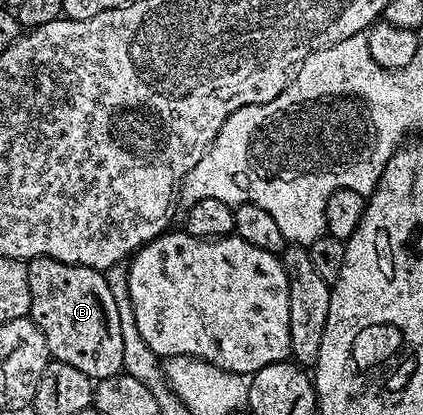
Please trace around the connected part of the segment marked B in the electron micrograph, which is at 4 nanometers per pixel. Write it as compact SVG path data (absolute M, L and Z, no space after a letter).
M52 257L30 258L27 261L27 270L31 300L29 316L31 322L41 331L41 335L45 335L48 354L54 360L69 363L69 367L77 367L77 371L85 371L85 375L89 375L94 382L124 372L121 315L106 276L98 269L61 263Z

